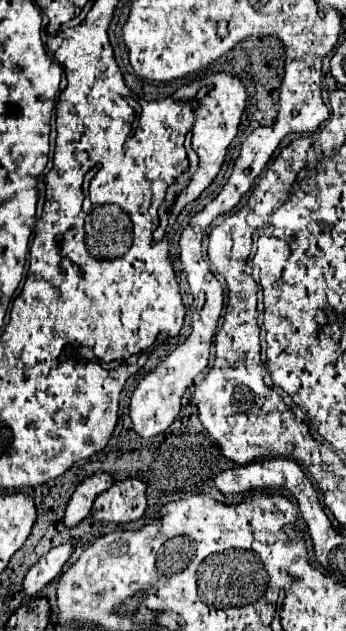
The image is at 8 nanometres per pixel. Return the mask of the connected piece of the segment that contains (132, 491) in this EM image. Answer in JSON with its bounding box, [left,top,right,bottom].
[91,480,145,524]

